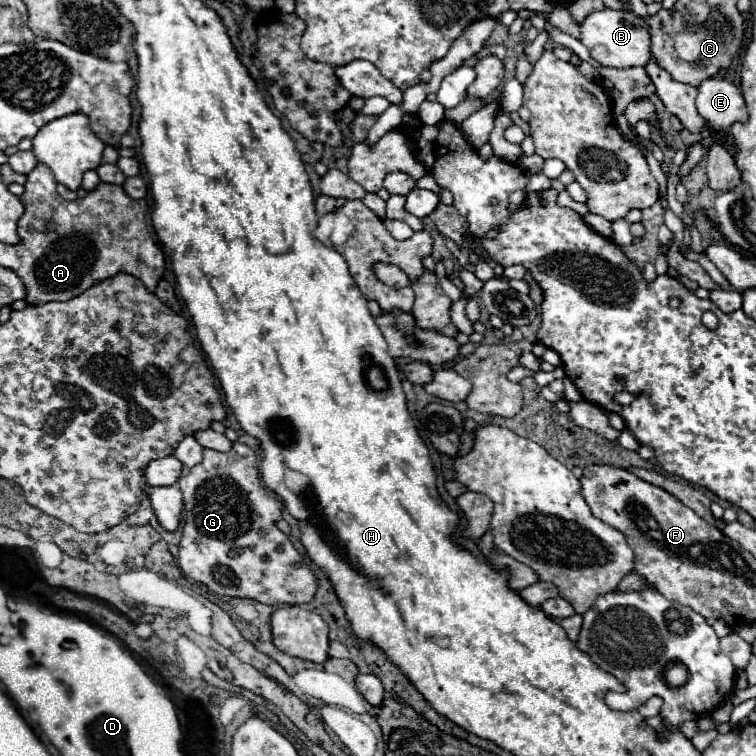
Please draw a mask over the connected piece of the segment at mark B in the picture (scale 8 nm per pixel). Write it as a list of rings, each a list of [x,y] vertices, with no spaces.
[[[627,7],[613,11],[613,9],[601,9],[591,15],[587,15],[581,29],[581,43],[589,49],[591,57],[605,67],[615,69],[627,69],[627,67],[645,67],[651,59],[651,27],[647,27],[647,21]]]

